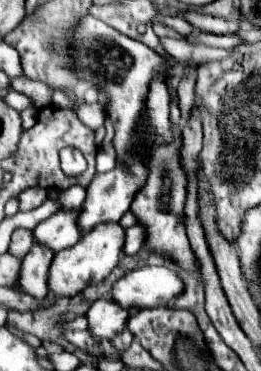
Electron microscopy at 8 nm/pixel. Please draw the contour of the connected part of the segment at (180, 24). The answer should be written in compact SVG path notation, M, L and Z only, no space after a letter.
M158 16L158 20L164 24L164 26L170 26L170 28L174 28L176 32L180 32L182 36L190 36L190 34L194 34L196 30L194 30L194 26L190 26L182 16L174 16L174 18L170 18L170 16Z

